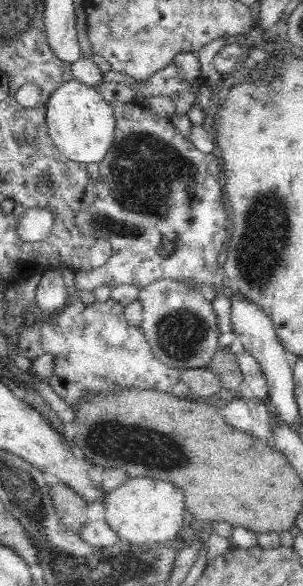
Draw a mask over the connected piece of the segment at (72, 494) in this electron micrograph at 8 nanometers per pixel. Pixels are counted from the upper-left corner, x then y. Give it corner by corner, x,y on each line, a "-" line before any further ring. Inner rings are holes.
49,484
49,492
60,522
73,534
80,536
81,527
87,523
89,503
73,488
66,484

